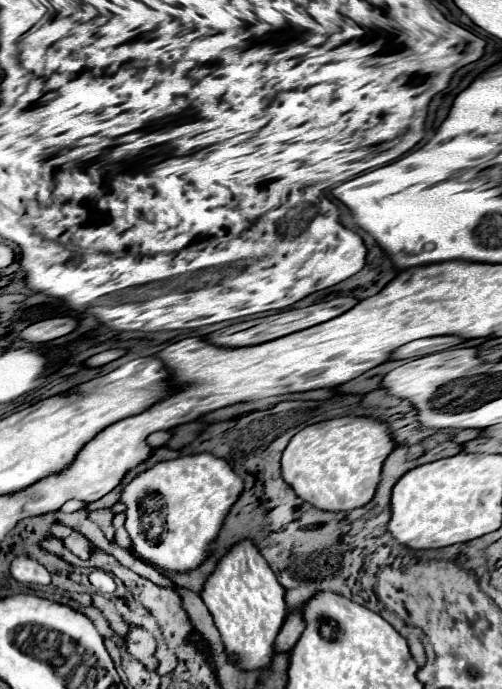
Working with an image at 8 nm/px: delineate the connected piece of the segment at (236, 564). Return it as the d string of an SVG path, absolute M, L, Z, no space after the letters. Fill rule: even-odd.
M252 541L236 543L230 553L220 559L218 569L208 577L200 595L222 635L226 655L236 667L244 671L270 667L274 641L286 617L284 593L286 591L280 587L276 573L270 571Z

